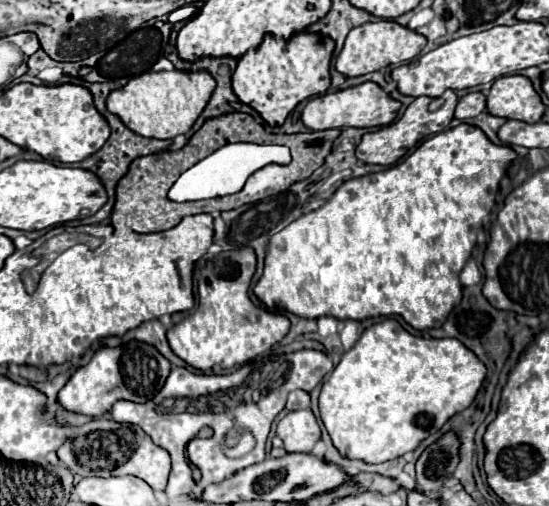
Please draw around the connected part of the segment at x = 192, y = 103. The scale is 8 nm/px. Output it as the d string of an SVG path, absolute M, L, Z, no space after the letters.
M150 71L130 79L120 89L114 89L106 99L106 107L110 113L118 115L128 129L142 137L174 139L176 135L190 131L206 107L214 87L216 81L208 71Z

